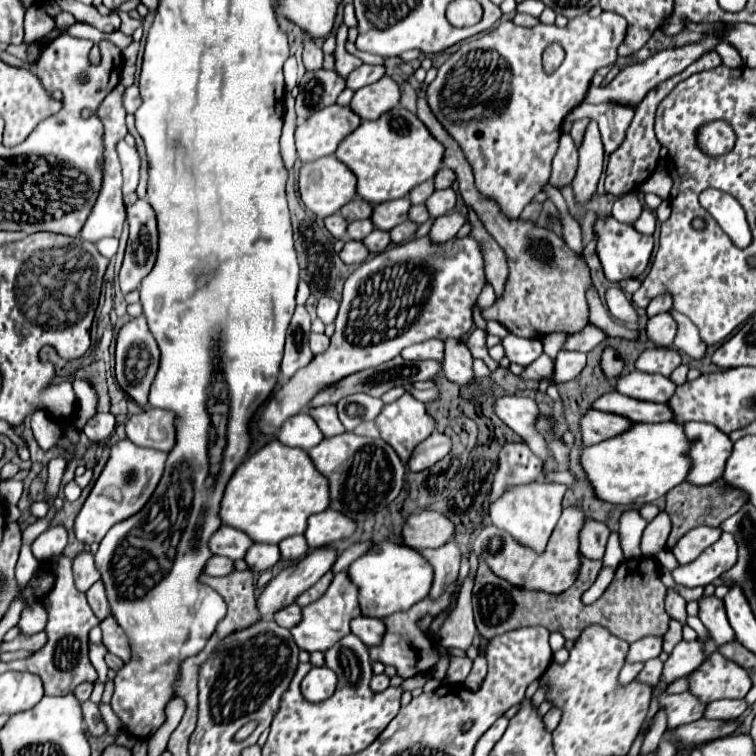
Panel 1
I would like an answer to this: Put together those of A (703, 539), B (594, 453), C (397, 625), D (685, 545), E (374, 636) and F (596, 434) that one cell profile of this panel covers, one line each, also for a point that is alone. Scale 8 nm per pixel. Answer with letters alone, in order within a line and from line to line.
A D
B
C
E
F

